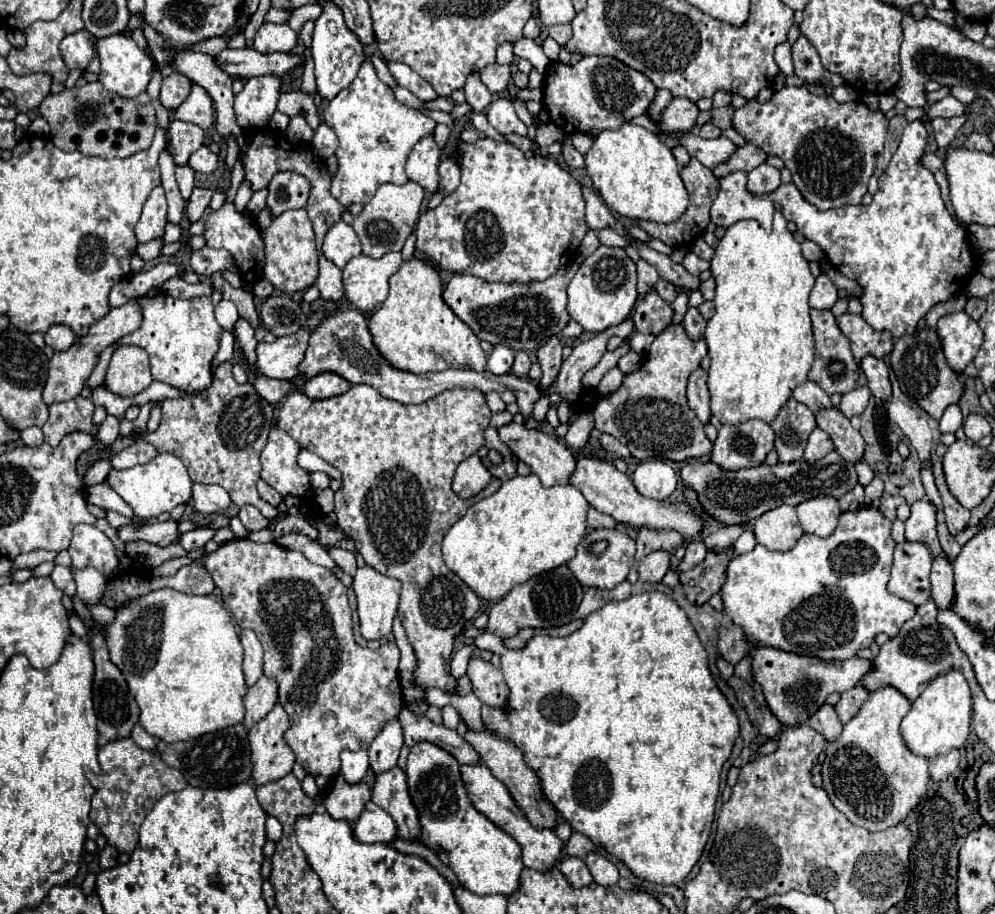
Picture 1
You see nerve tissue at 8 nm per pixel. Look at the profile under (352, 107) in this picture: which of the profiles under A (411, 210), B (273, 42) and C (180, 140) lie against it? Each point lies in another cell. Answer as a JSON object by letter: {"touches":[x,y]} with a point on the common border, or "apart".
{"A":{"touches":[381,185]},"B":"apart","C":"apart"}

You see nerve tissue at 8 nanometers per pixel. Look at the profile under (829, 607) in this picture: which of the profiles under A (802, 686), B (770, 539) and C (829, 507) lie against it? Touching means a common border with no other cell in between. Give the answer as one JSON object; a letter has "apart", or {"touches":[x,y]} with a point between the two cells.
{"A":{"touches":[800,654]},"B":{"touches":[780,550]},"C":{"touches":[829,535]}}

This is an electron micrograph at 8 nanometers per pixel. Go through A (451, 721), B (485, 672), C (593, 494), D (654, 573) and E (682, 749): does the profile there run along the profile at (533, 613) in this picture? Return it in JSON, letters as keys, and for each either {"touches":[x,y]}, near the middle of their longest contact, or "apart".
{"A":"apart","B":"apart","C":"apart","D":"apart","E":{"touches":[494,634]}}

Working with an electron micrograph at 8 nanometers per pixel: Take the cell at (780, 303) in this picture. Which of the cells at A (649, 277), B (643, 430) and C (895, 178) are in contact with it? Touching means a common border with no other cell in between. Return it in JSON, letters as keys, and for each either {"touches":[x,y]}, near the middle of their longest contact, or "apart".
{"A":"apart","B":{"touches":[706,345]},"C":{"touches":[759,221]}}

